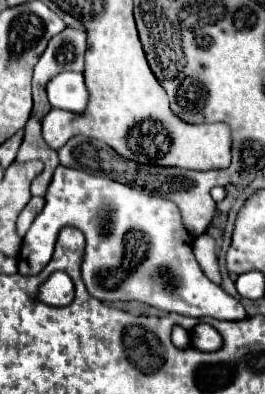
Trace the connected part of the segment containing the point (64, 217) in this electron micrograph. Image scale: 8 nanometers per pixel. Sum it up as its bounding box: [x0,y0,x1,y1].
[18,167,246,321]

